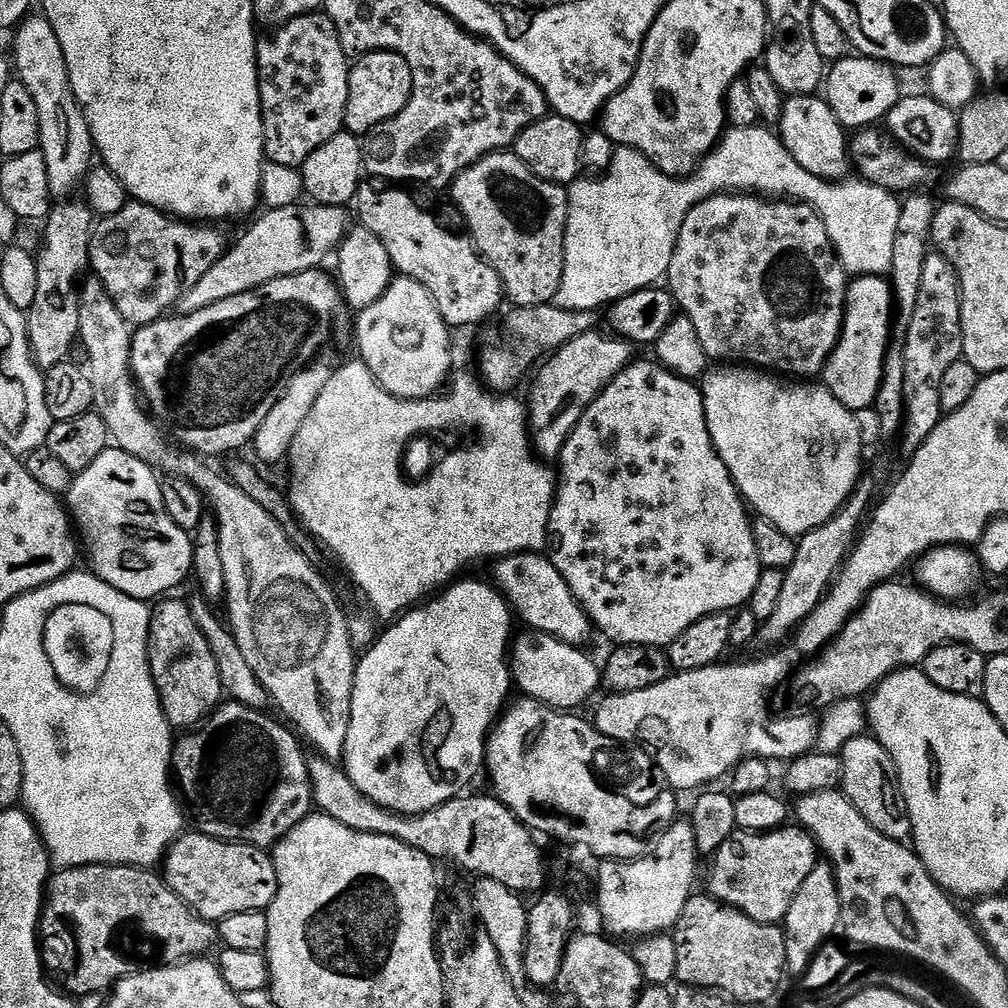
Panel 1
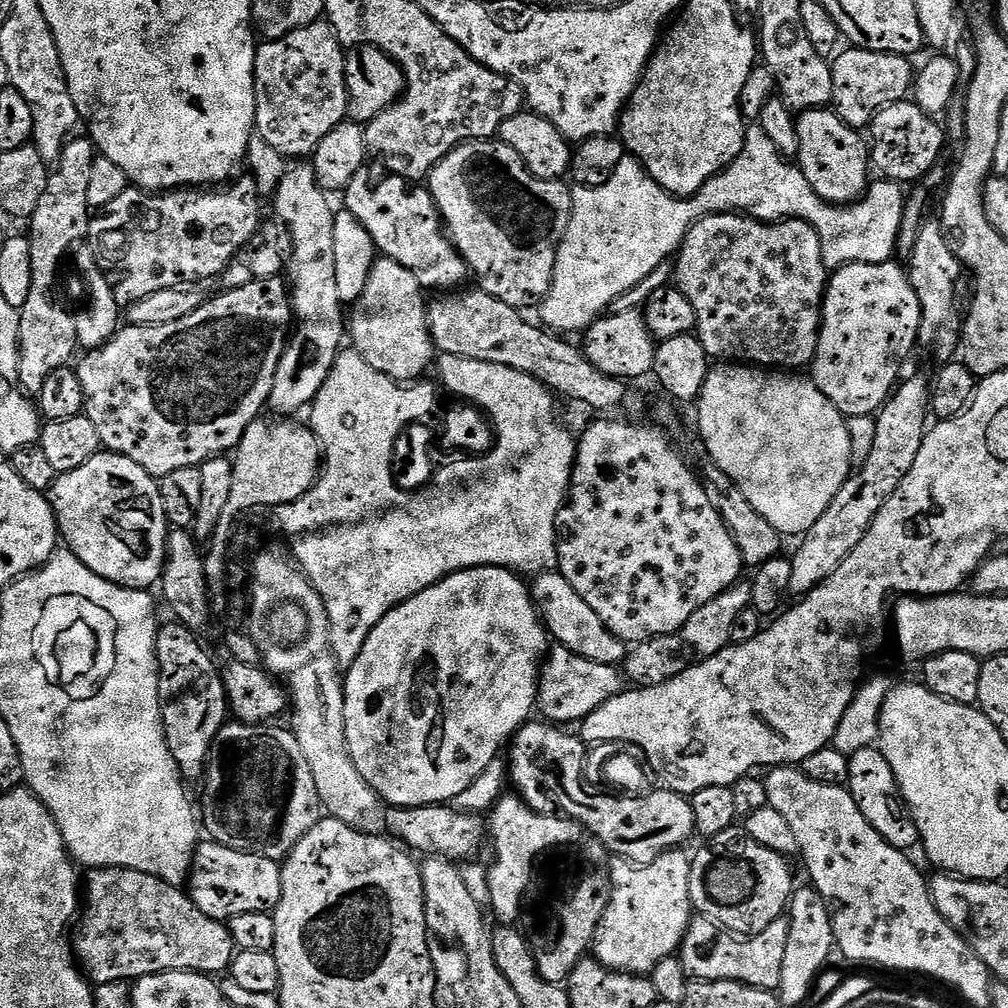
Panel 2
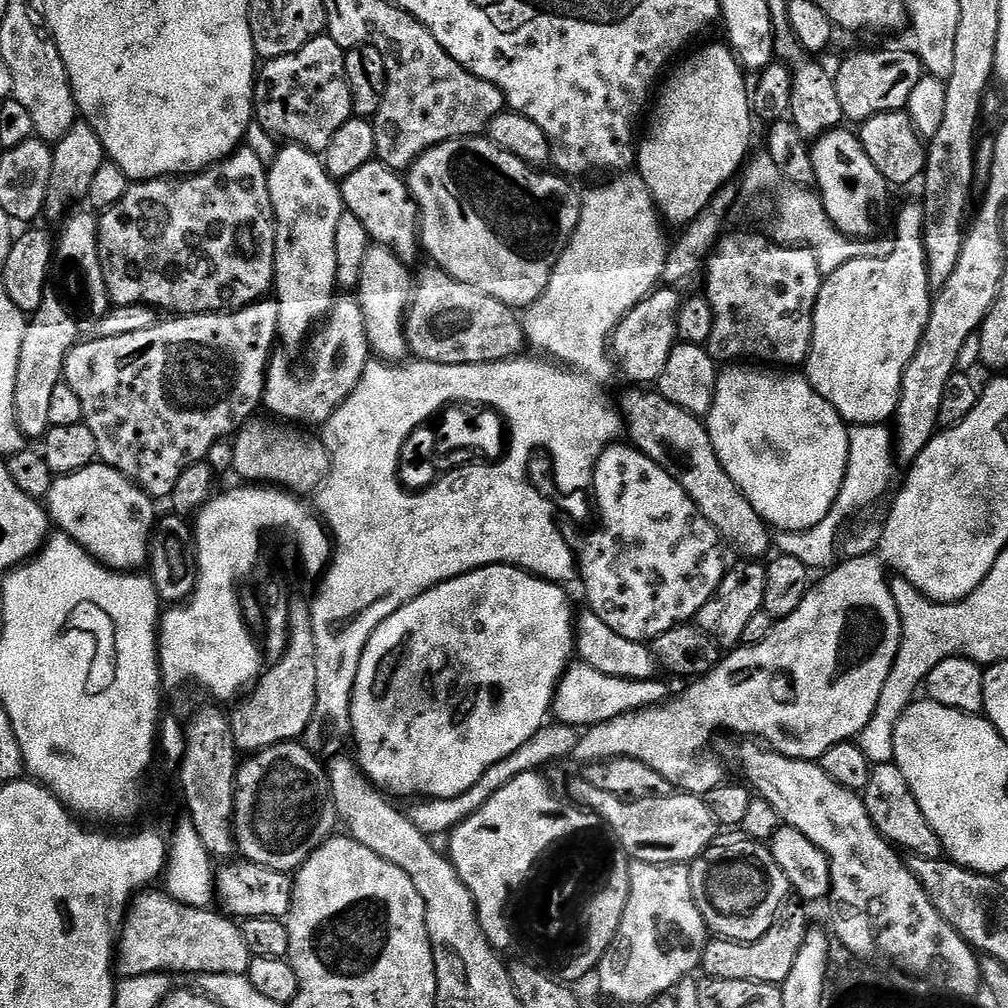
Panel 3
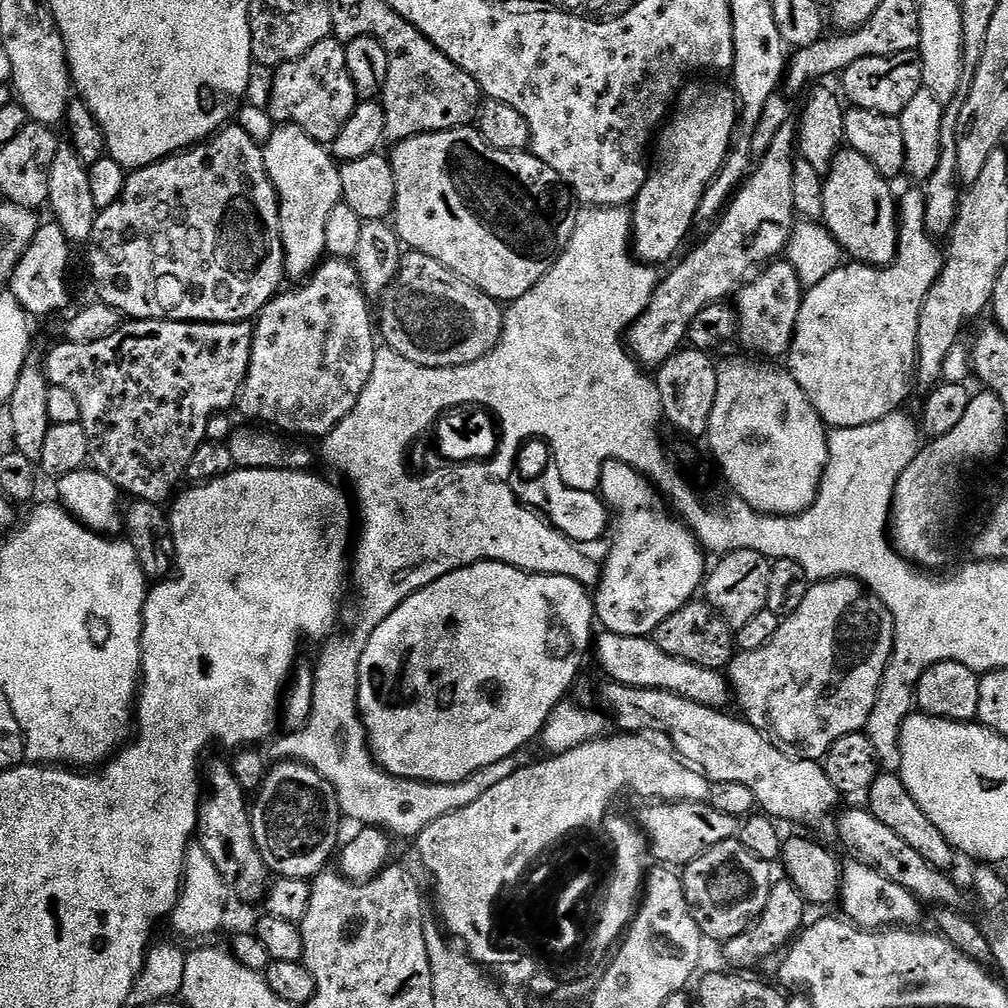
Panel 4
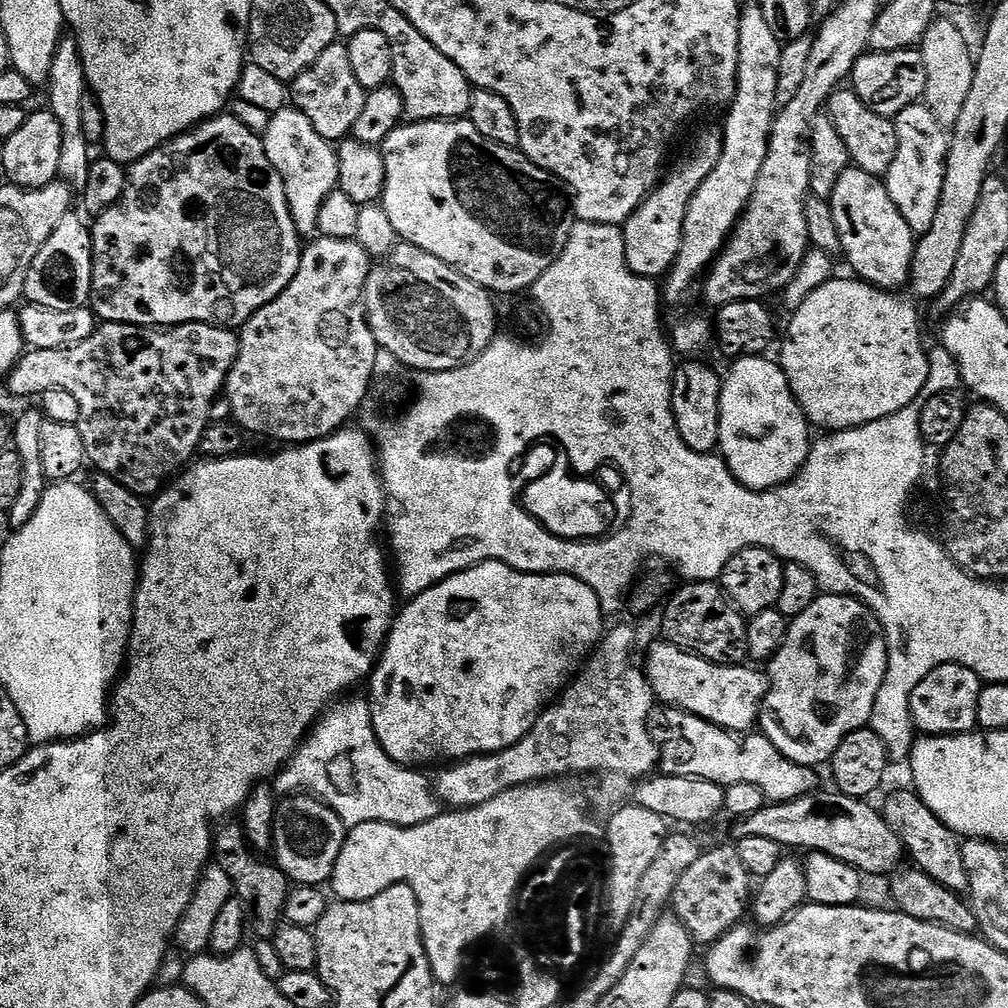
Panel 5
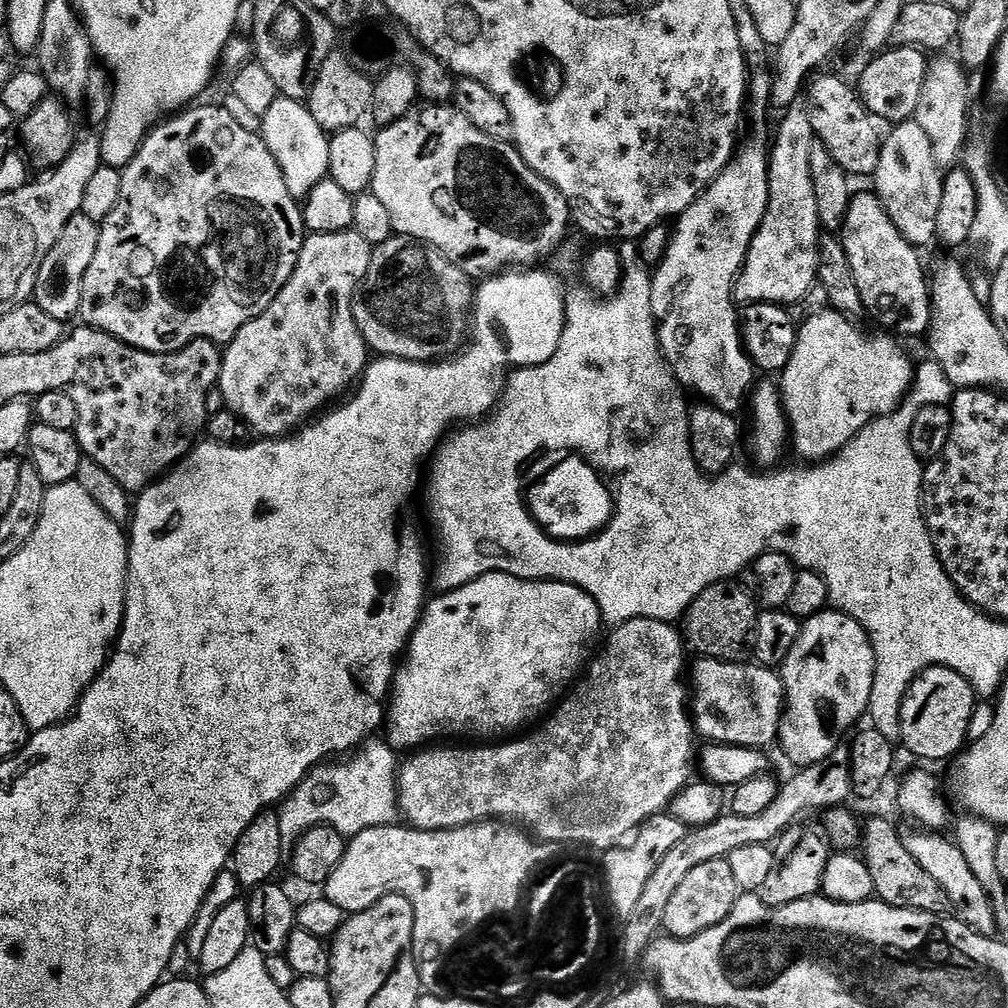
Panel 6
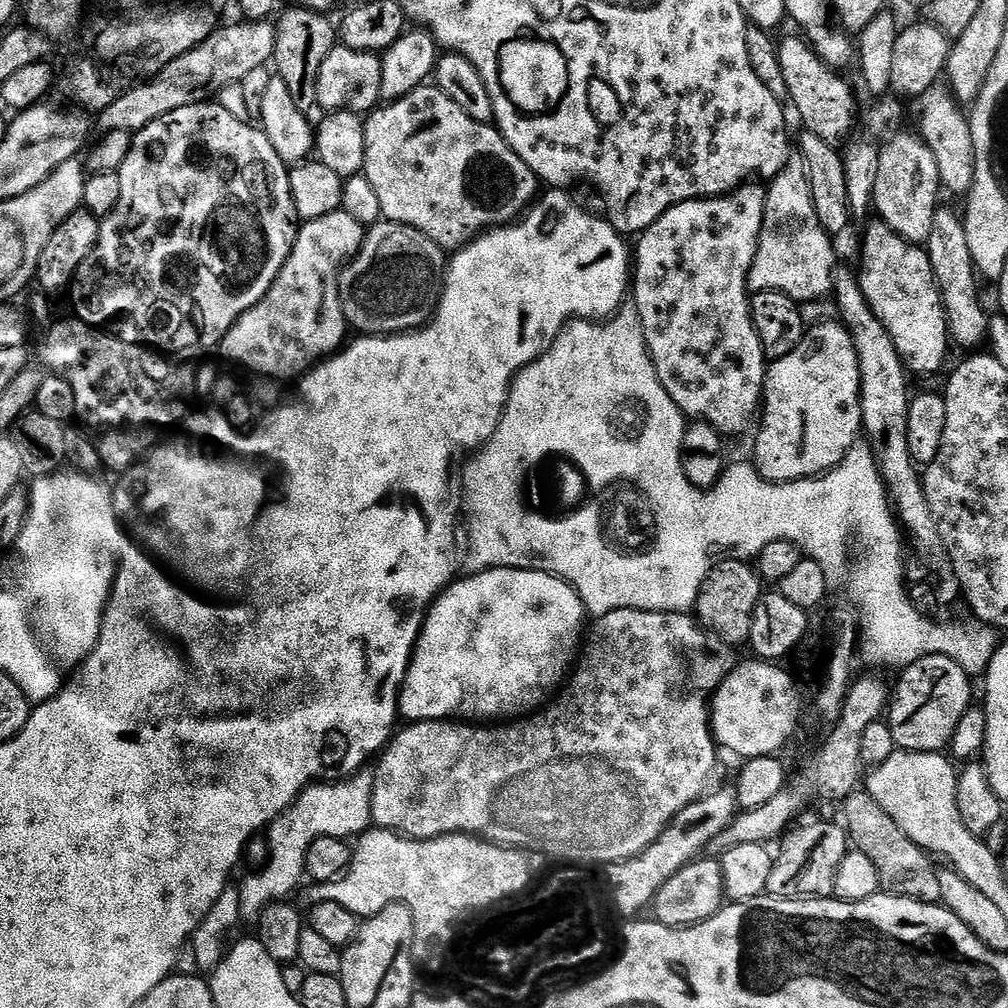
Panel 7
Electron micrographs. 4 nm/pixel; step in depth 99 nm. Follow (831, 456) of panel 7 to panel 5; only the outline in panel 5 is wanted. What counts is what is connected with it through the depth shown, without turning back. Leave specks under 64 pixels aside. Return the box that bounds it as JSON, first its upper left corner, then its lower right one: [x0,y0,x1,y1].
[778,278,928,432]

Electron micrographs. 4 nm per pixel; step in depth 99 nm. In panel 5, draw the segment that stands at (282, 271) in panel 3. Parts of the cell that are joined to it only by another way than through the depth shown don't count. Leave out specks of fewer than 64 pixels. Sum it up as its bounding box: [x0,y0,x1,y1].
[262,106,338,238]

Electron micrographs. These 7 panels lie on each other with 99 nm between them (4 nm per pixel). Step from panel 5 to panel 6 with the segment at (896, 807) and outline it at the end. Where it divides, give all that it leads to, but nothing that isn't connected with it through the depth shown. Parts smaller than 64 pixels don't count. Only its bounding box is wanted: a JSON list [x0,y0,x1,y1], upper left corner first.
[900,827,998,937]

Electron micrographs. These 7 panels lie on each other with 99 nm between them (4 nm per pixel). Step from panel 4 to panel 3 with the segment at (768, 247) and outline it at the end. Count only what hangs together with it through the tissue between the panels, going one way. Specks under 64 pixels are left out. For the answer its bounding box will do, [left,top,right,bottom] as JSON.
[614,286,682,386]

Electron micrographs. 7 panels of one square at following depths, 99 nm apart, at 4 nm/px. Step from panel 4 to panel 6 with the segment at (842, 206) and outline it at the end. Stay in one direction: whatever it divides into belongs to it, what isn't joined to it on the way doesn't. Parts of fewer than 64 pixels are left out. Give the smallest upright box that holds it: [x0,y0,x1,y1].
[842,191,932,337]

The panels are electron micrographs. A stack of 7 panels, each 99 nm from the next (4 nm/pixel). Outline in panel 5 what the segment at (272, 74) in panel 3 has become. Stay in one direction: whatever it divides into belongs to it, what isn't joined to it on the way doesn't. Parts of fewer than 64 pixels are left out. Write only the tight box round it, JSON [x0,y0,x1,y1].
[290,42,368,142]

